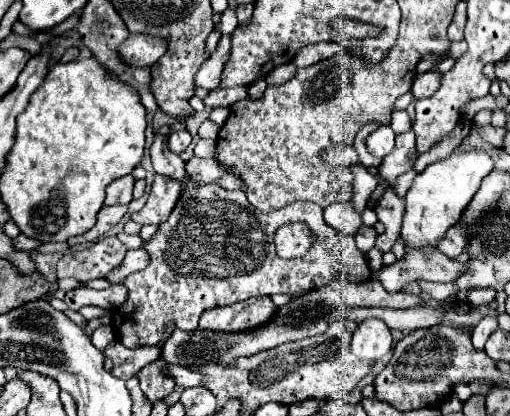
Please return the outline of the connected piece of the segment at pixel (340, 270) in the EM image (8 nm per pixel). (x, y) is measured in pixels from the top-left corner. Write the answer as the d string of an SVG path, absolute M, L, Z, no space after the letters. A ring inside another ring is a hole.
M186 182L184 186L186 186L186 190L184 190L184 196L182 196L180 204L176 204L176 208L172 210L170 218L168 218L164 224L158 226L156 236L152 236L152 240L148 240L148 242L144 244L144 248L150 252L150 258L152 258L150 266L144 268L144 270L140 270L140 272L130 274L130 276L124 280L124 286L128 288L128 300L126 300L126 304L120 308L122 320L118 320L118 310L114 312L114 328L116 328L118 340L120 340L124 346L128 346L128 348L134 348L134 346L138 346L138 344L158 344L158 346L160 346L160 342L166 340L166 328L168 328L170 324L174 324L174 326L180 328L180 330L196 330L196 328L198 328L200 314L202 314L206 308L212 308L212 306L226 306L226 304L234 304L234 302L240 302L240 300L248 300L248 298L252 298L252 296L302 294L302 292L310 292L310 290L322 288L322 286L326 286L326 284L330 284L330 282L354 282L354 284L358 284L358 282L366 282L366 280L370 278L370 268L368 268L368 264L366 264L366 256L364 256L364 252L358 250L358 246L356 246L356 242L354 242L354 236L344 236L344 234L340 234L338 230L334 230L332 226L328 226L328 224L324 222L324 208L318 206L318 204L312 204L312 202L292 202L292 204L280 208L280 210L274 212L274 214L262 214L262 212L254 212L254 208L252 208L252 204L246 200L246 194L244 194L244 192L230 192L230 190L224 190L224 188L218 186L218 184L196 186L196 184L192 184L192 182ZM296 220L306 222L306 224L320 236L320 244L314 244L314 246L308 250L308 254L302 256L302 258L296 258L296 260L282 260L282 258L276 256L276 250L274 250L274 232L276 232L276 228L278 228L280 224L288 224L288 222L296 222Z

